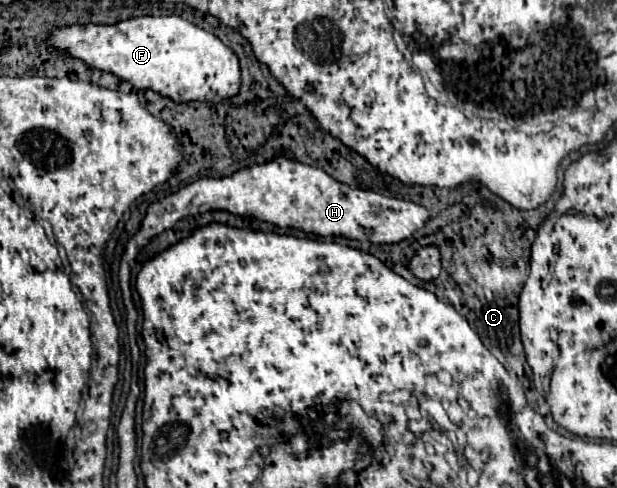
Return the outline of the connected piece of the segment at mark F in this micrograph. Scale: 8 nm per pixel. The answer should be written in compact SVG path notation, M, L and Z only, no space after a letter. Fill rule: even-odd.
M142 16L112 26L68 26L52 32L48 42L84 60L92 68L108 70L136 88L148 88L176 102L220 102L240 92L240 62L218 36L180 16Z

